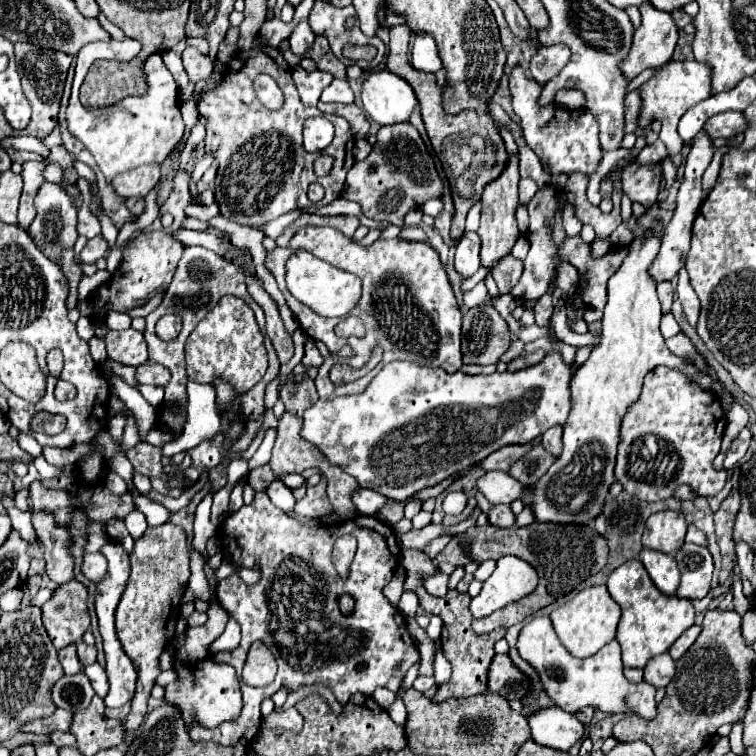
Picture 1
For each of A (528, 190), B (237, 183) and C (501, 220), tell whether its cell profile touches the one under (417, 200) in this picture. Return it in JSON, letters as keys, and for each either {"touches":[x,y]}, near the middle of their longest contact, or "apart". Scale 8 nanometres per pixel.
{"A":"apart","B":{"touches":[345,178]},"C":"apart"}

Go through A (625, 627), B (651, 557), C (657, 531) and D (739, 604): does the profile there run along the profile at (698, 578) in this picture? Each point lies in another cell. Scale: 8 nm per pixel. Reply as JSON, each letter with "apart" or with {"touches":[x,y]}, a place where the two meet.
{"A":{"touches":[683,597]},"B":{"touches":[679,573]},"C":{"touches":[678,548]},"D":"apart"}

